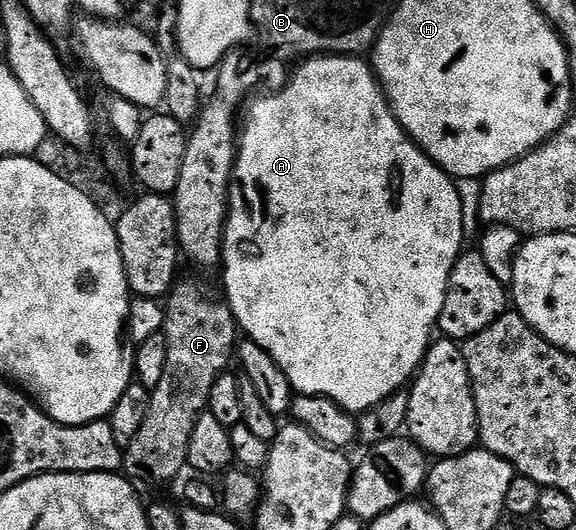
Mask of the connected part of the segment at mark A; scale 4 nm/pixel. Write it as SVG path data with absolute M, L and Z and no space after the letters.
M328 53L306 58L298 66L302 67L290 74L289 82L281 90L254 98L248 104L239 131L233 182L229 185L229 218L225 220L223 240L223 295L237 319L238 328L271 353L279 369L287 373L287 381L291 381L294 392L322 395L350 413L362 413L379 405L385 398L400 392L416 376L434 338L439 313L443 313L447 281L458 255L462 254L461 242L465 239L465 207L457 192L458 184L432 163L399 125L372 66L363 60Z

